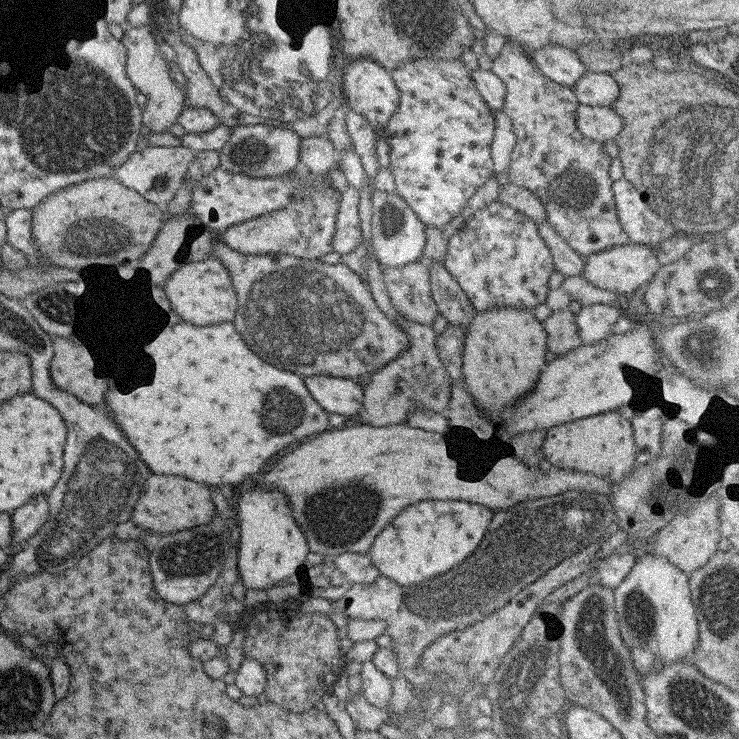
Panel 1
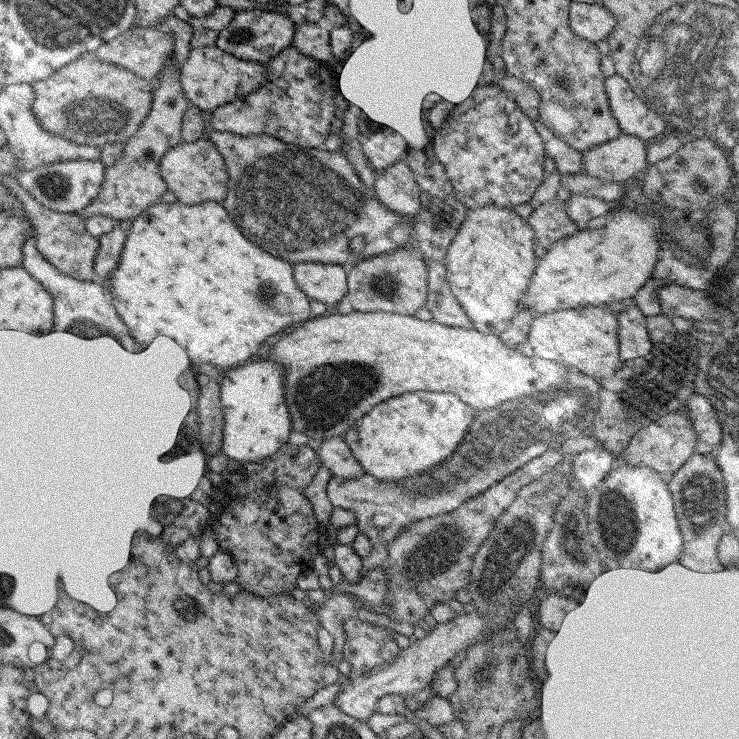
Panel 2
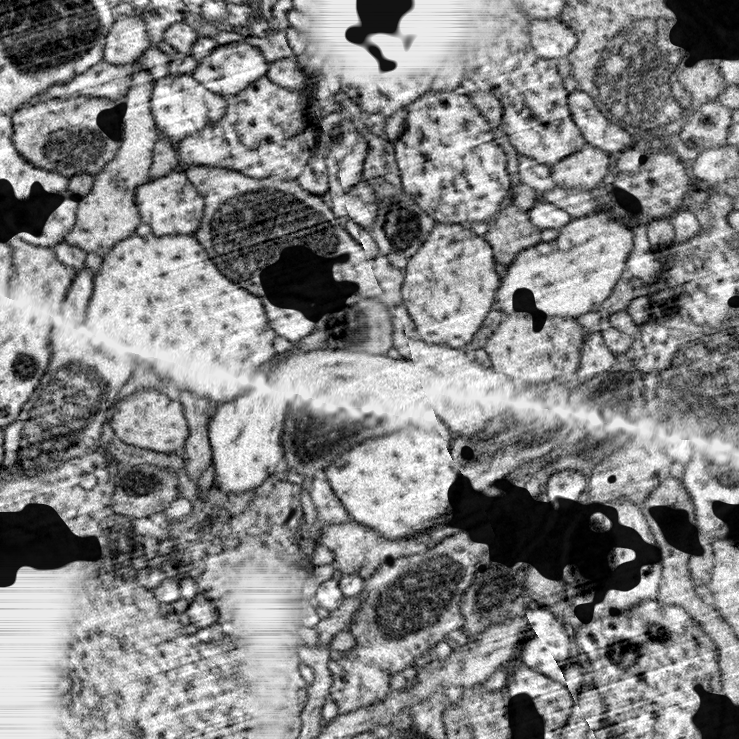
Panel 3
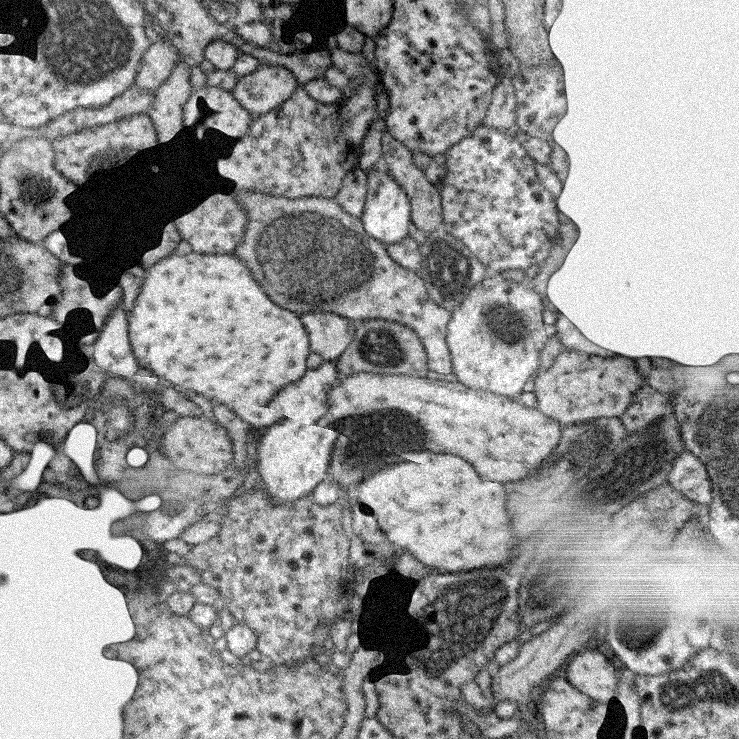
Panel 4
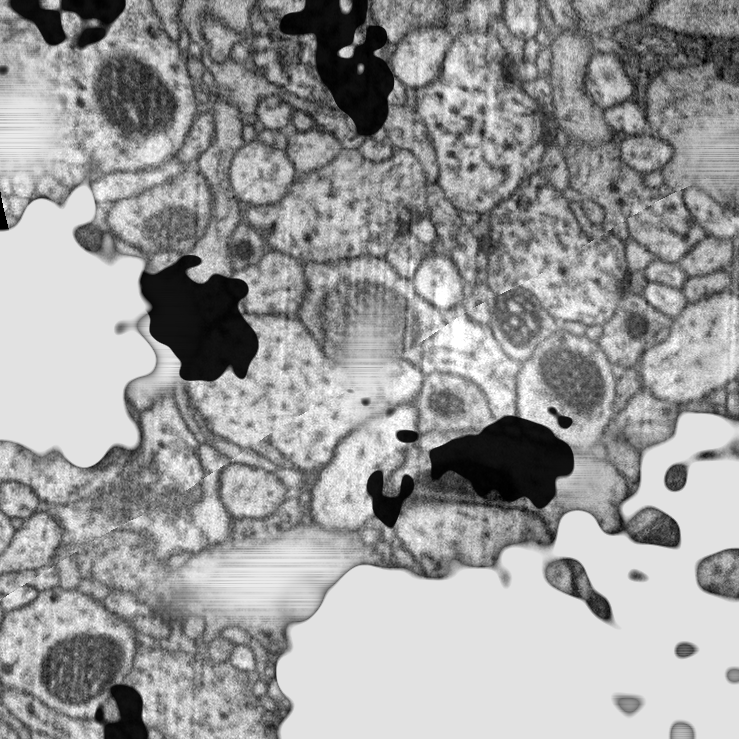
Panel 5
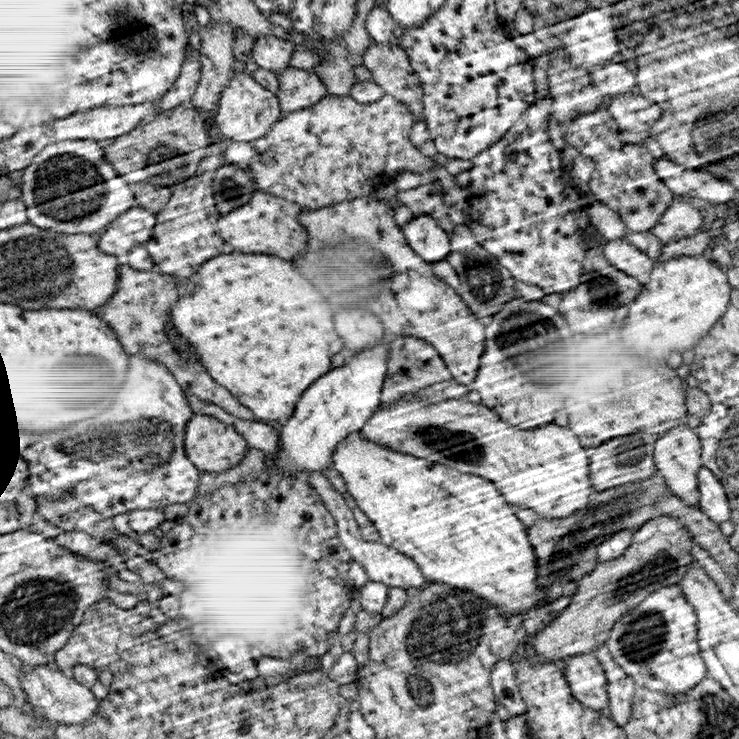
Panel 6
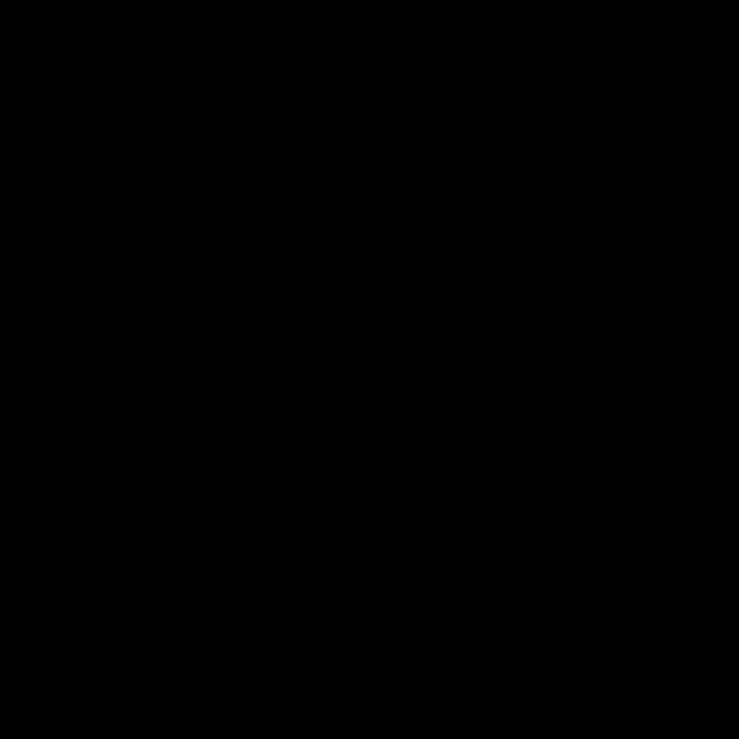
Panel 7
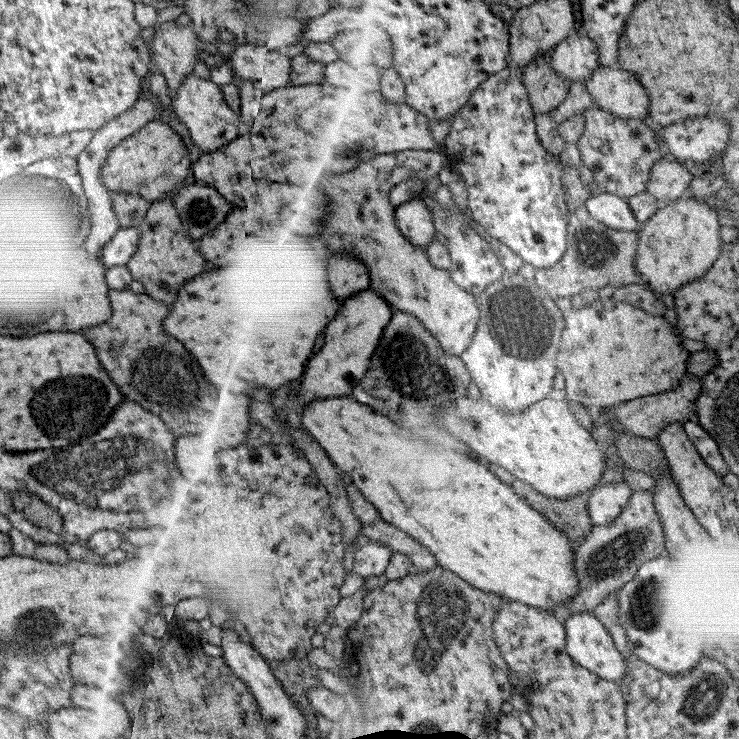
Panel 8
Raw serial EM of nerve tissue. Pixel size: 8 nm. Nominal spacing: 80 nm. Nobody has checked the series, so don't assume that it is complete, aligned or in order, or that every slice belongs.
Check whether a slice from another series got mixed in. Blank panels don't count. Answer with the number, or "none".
none

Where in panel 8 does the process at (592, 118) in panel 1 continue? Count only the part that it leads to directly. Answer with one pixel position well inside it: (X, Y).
(619, 93)

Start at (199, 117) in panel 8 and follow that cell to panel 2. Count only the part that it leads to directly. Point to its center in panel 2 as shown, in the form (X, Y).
(210, 78)

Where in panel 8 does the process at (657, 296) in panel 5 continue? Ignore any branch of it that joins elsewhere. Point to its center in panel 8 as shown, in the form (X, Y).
(612, 211)

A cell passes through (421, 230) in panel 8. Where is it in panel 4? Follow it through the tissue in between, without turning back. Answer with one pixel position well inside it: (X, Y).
(386, 217)

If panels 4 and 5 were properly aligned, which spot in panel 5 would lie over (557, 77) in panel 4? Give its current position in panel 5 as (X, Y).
(606, 139)

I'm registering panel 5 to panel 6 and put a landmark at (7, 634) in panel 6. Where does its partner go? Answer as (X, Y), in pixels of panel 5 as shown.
(57, 690)

